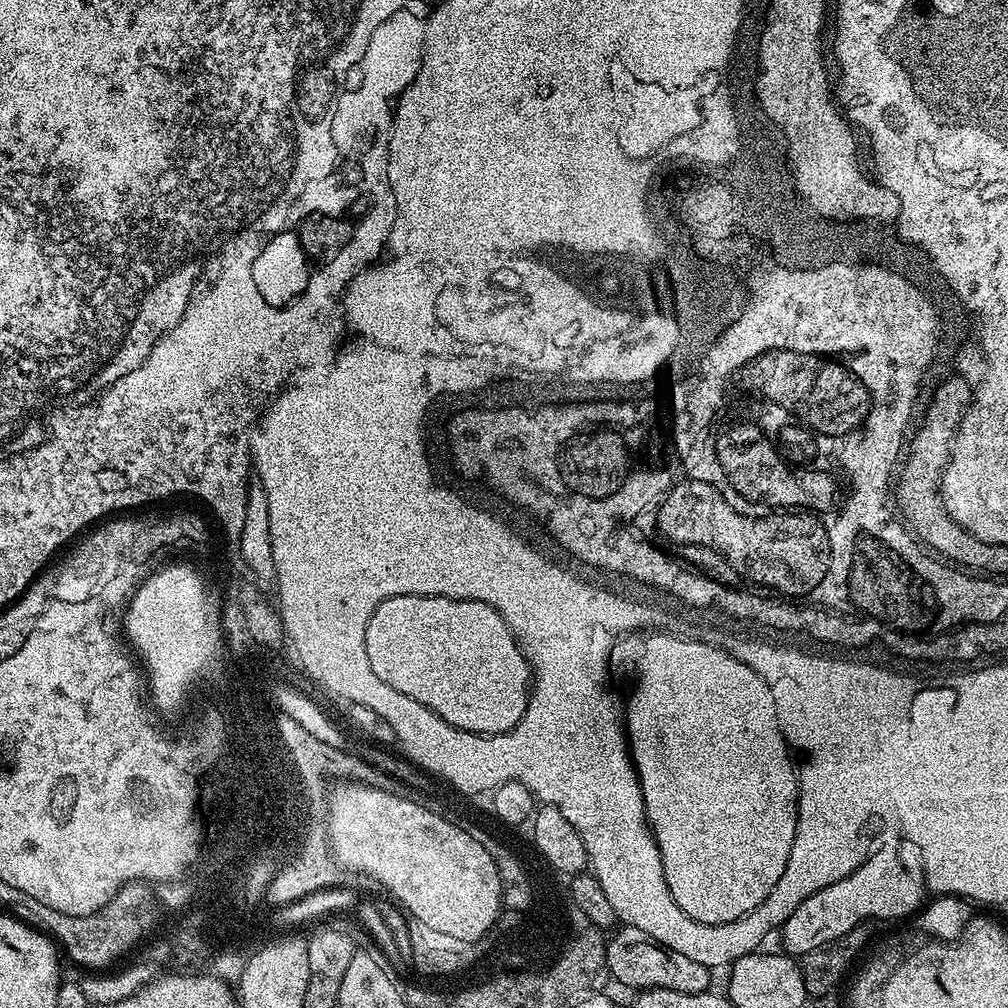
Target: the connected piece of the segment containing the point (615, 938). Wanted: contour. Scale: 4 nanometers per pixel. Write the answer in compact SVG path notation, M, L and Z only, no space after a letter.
M620 926L612 934L612 940L610 936L605 946L605 962L612 980L635 990L665 988L686 994L709 991L713 973L706 966L662 946L637 928Z

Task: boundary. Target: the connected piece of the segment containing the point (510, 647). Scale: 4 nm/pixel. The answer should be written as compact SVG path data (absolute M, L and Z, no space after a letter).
M395 596L374 610L366 626L370 670L398 694L422 702L463 732L501 736L526 714L534 683L528 660L508 623L486 602L445 596Z

